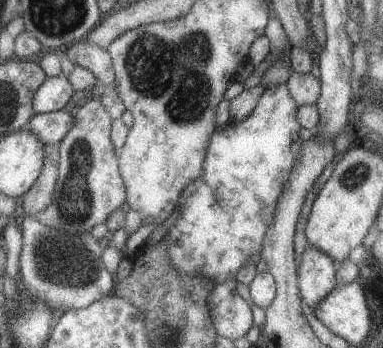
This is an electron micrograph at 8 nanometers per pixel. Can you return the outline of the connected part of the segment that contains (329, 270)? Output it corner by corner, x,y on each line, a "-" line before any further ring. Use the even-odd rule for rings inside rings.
306,239
304,251
298,257
297,289
299,297
314,309
326,295
337,287
336,263

